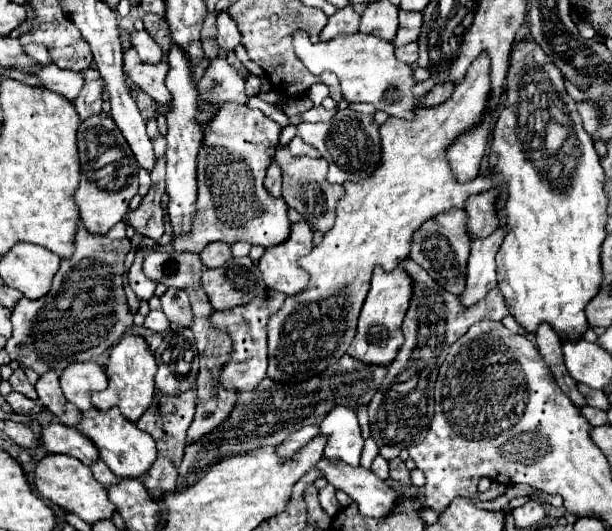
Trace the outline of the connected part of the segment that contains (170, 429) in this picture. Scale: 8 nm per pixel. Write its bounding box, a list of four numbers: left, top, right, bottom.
[135,387,195,493]

